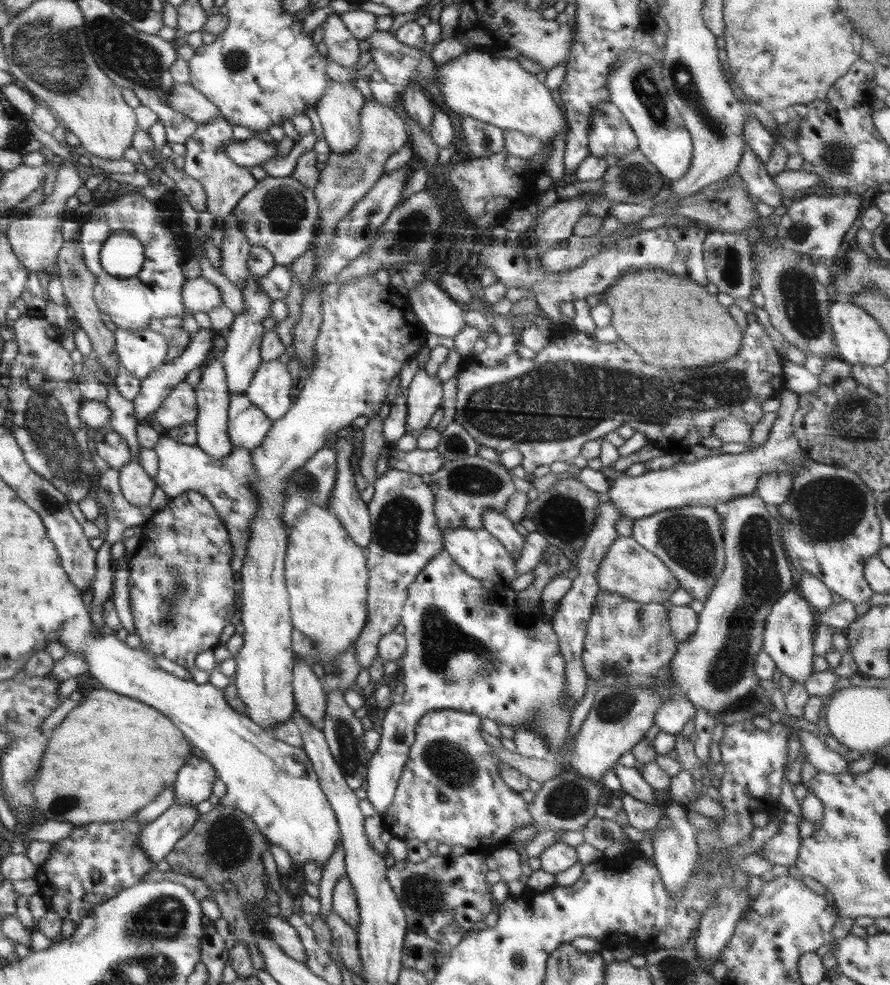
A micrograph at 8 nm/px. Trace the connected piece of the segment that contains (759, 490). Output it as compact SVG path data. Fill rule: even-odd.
M774 471L760 475L755 489L755 495L766 504L778 506L789 497L793 486L793 476L786 471Z

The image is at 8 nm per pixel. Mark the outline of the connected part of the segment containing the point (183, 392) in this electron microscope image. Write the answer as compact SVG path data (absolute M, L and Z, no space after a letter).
M184 381L172 388L162 405L154 411L154 418L164 430L168 430L195 421L197 412L194 386Z

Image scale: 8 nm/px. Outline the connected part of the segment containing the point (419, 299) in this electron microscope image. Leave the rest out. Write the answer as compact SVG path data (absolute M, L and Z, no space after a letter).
M426 277L416 289L410 291L408 300L416 318L429 333L452 338L466 326L465 311L460 304L456 304L437 283Z

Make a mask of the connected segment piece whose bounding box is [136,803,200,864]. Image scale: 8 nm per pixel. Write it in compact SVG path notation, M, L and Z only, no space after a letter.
M174 803L159 818L144 826L136 845L156 864L191 830L199 816L194 803Z

